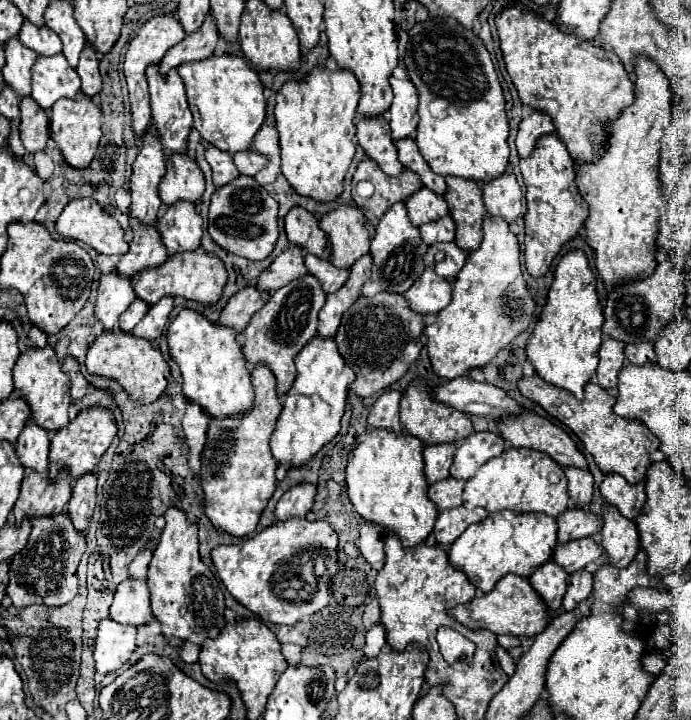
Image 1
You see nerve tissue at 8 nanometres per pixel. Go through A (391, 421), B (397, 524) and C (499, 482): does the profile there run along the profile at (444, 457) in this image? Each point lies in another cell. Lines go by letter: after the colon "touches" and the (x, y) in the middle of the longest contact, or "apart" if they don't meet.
A: apart
B: touches (423, 467)
C: apart

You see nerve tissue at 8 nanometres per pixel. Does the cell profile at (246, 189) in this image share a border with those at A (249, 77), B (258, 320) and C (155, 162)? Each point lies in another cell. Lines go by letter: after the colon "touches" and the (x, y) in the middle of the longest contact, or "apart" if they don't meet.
A: apart
B: apart
C: apart

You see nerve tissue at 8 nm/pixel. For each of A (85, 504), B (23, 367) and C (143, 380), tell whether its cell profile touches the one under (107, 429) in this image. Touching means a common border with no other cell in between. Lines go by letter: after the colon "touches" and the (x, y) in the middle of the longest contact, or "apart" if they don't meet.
A: touches (83, 474)
B: touches (59, 428)
C: apart

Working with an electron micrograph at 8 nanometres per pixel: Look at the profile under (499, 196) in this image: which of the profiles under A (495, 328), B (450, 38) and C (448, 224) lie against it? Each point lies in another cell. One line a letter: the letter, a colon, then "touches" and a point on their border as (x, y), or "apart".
A: touches (501, 218)
B: touches (496, 177)
C: apart

